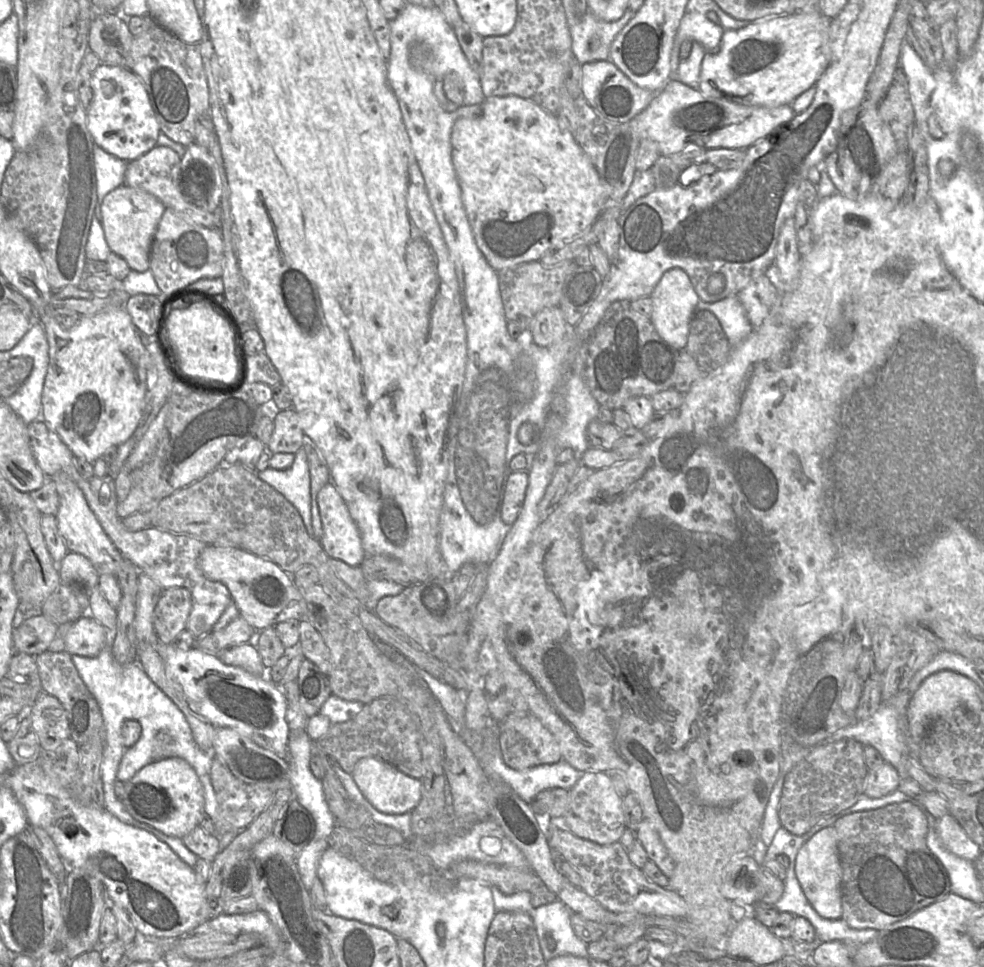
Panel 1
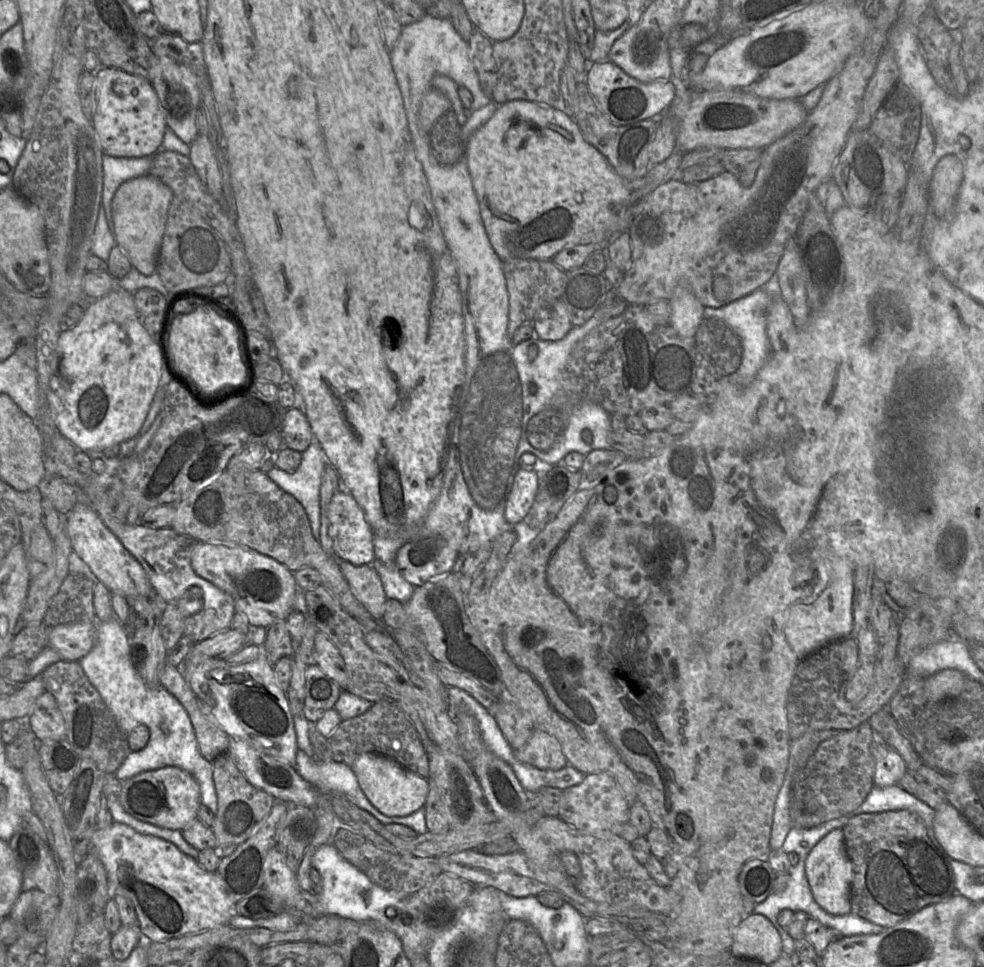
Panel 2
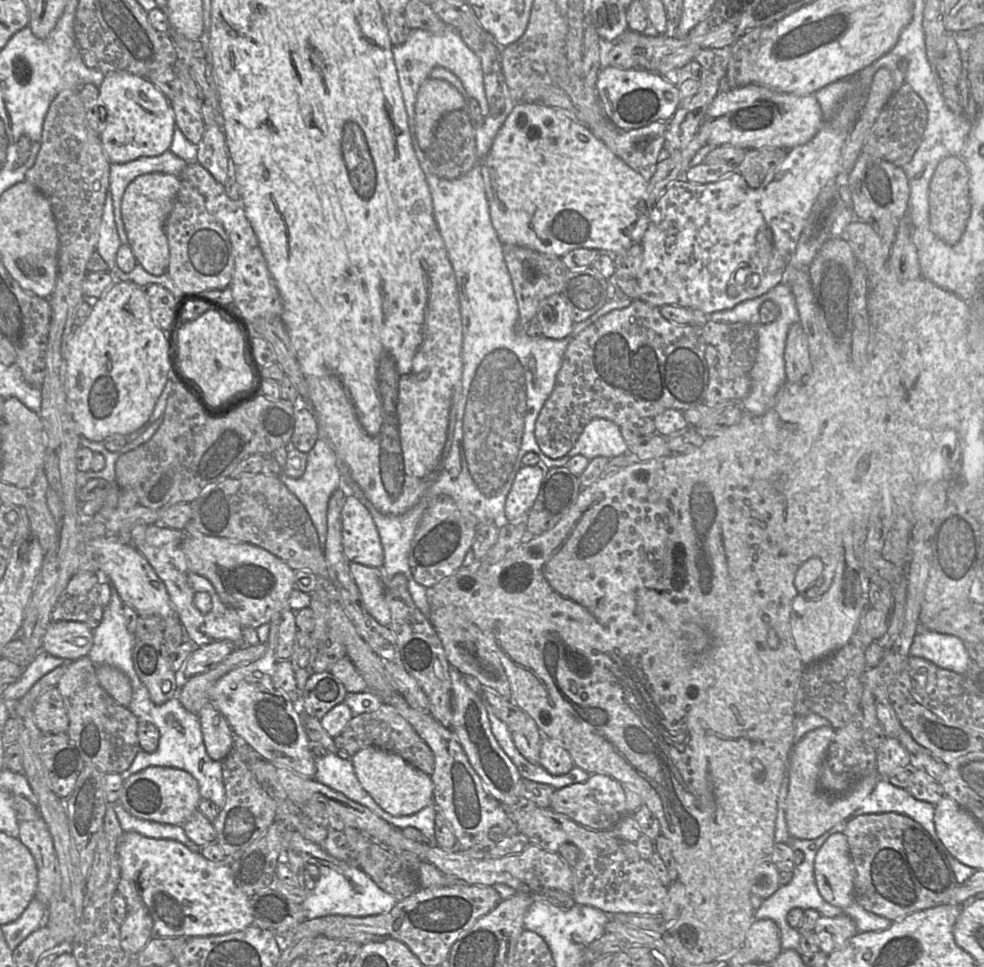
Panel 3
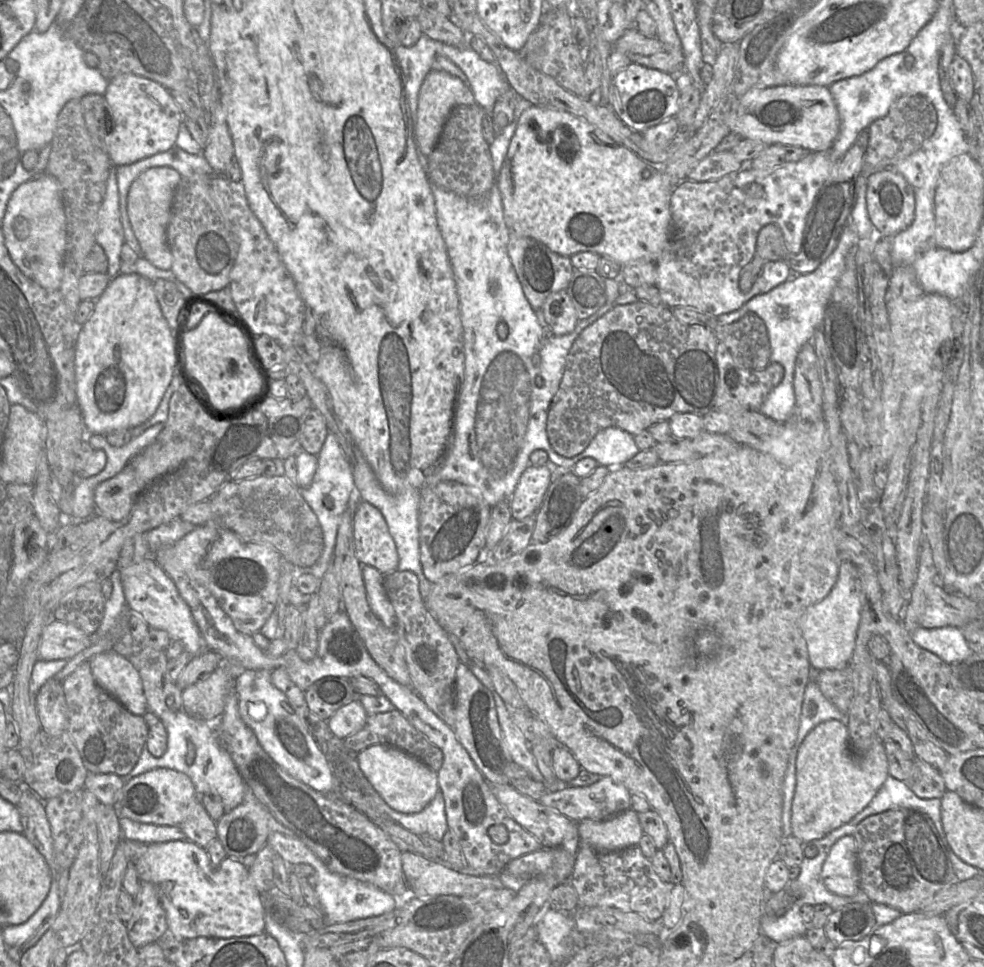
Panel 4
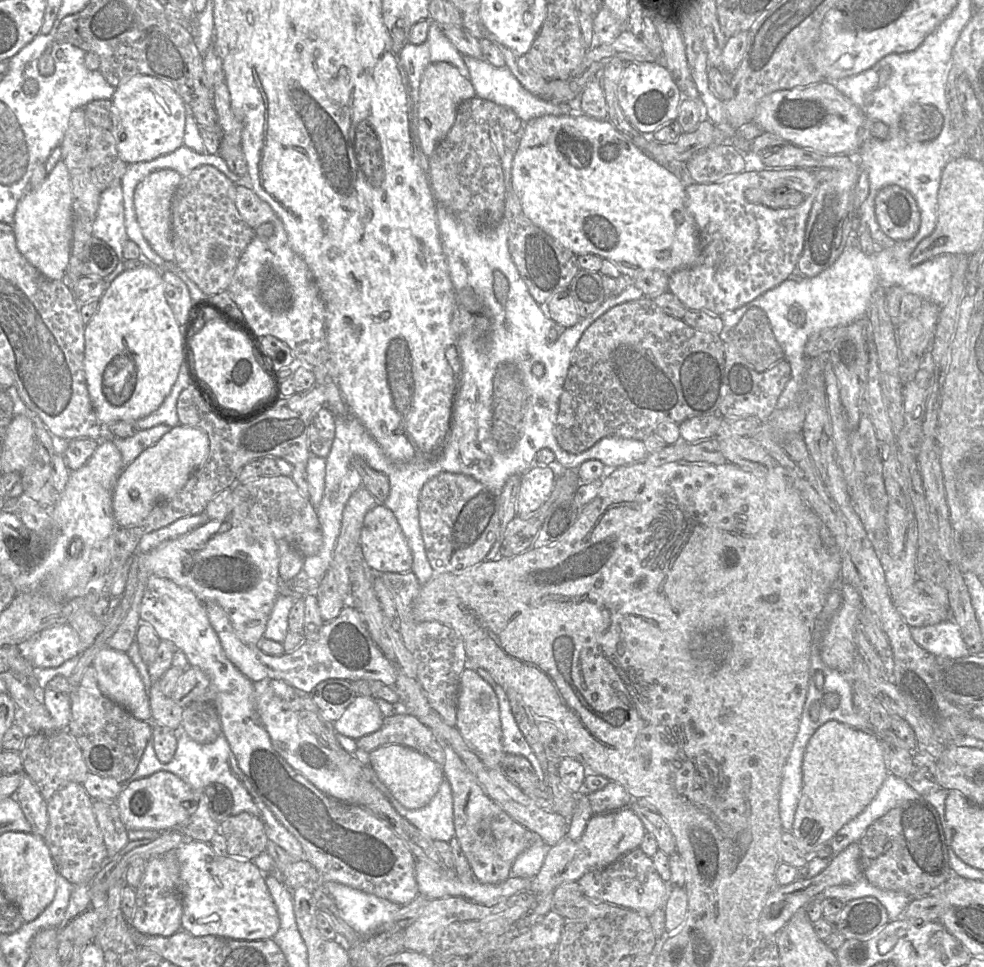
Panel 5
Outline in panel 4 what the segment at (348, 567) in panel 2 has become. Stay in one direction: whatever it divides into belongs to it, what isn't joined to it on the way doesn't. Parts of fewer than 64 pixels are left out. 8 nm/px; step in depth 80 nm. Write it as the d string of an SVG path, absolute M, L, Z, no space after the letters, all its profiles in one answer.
M362 565L361 571L372 612L386 627L395 629L395 611L384 588L384 575L368 565Z

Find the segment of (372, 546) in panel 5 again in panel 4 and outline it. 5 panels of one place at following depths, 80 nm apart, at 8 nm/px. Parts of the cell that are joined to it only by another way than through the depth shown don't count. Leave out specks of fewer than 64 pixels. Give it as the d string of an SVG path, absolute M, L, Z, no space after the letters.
M360 500L352 512L355 556L362 565L376 568L383 575L397 571L399 557L382 513Z

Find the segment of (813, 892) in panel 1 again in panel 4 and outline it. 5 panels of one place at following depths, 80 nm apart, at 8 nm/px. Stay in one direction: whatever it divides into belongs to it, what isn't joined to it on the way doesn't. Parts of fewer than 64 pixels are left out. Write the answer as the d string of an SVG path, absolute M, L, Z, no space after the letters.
M853 836L841 837L830 849L821 870L825 887L839 896L854 896L860 890L856 841Z

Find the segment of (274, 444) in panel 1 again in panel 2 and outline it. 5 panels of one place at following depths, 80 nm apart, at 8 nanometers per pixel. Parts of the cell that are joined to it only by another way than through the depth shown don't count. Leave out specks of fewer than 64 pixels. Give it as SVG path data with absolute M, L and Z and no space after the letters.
M301 405L286 410L280 431L286 448L302 453L314 440L314 436Z

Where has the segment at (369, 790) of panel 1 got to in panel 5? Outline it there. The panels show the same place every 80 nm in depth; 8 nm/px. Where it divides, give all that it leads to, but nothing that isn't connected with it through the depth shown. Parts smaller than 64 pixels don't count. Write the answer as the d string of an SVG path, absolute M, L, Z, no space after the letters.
M399 744L381 746L369 752L370 781L386 796L407 809L425 806L444 780L442 765L422 753Z

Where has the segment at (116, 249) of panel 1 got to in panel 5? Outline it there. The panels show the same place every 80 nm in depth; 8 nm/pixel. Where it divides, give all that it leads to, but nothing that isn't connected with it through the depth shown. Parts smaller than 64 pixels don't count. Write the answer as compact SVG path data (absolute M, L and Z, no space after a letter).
M171 169L157 170L146 176L134 191L134 207L142 234L154 252L168 262L175 262L172 242L172 200L182 178L178 172Z

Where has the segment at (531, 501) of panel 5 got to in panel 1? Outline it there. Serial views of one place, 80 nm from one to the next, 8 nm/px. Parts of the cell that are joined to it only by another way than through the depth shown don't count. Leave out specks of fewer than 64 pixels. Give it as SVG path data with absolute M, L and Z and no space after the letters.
M518 470L509 474L501 504L501 520L505 526L512 526L518 519L526 497L528 470Z

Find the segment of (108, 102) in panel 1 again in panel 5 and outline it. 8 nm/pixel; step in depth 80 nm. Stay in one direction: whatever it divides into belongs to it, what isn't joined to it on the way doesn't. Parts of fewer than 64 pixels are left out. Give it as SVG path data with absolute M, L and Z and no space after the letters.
M136 75L115 89L111 101L120 118L117 150L124 162L152 161L183 146L188 107L169 84L149 75Z

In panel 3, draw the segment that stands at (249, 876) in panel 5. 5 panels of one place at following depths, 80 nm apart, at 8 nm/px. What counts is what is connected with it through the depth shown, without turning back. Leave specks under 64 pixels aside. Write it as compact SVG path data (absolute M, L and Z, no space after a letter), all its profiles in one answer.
M124 832L118 846L121 878L128 880L141 898L152 921L152 935L158 938L205 937L241 931L253 925L250 897L234 882L226 860L211 862L200 852L193 852L184 844L168 839L147 838L135 832Z

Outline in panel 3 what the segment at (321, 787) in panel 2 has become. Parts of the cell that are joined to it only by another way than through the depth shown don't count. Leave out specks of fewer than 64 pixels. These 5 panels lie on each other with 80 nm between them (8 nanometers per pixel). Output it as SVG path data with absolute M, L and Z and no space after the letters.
M336 753L327 754L315 761L316 773L314 779L333 790L341 792L349 799L366 806L372 812L377 811L380 815L391 820L360 784L350 758L341 758Z

